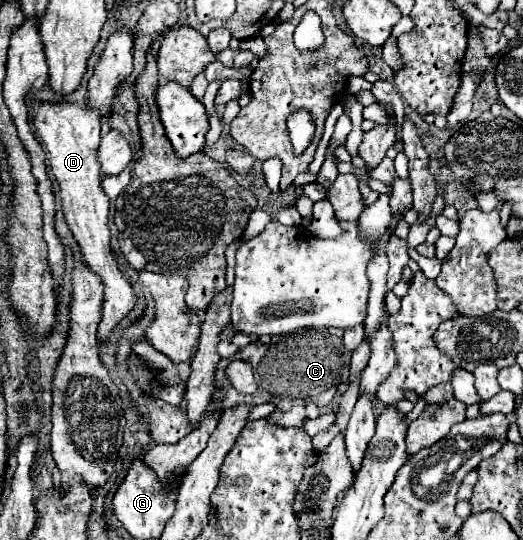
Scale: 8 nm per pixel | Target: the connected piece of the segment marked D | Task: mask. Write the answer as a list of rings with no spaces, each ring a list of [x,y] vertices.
[[[34,103],[34,127],[48,153],[52,175],[60,185],[62,211],[68,221],[68,227],[80,247],[84,263],[102,279],[104,285],[104,309],[102,323],[98,327],[98,341],[106,343],[114,327],[128,317],[136,305],[136,293],[126,277],[120,273],[110,247],[110,227],[108,211],[110,201],[100,185],[100,163],[96,159],[96,147],[100,147],[100,121],[94,109],[86,105],[72,103]]]

